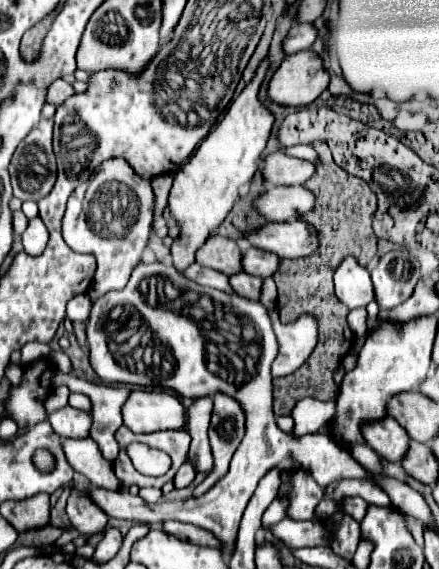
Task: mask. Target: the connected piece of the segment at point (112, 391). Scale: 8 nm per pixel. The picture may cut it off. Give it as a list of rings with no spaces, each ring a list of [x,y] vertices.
[[[57,372],[53,376],[53,388],[67,384],[71,392],[81,392],[89,396],[91,400],[91,414],[93,414],[93,428],[91,438],[99,444],[101,454],[105,460],[113,462],[119,454],[119,444],[115,442],[115,432],[123,424],[121,408],[125,400],[129,398],[129,388],[113,388],[107,384],[93,384],[87,380],[81,380],[77,376],[67,376],[63,372]]]

